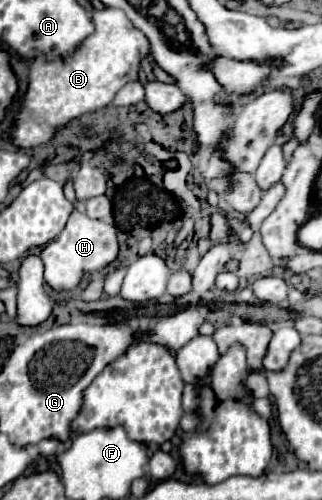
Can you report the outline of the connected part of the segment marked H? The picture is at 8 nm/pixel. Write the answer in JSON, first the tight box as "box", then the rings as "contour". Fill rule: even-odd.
{"box":[41,210,119,292],"contour":[[[73,210],[65,230],[49,242],[49,246],[41,248],[41,260],[45,264],[45,284],[55,292],[61,290],[75,290],[87,272],[101,272],[103,268],[111,266],[119,258],[119,242],[117,242],[117,228],[103,220],[89,218],[83,212]]]}

